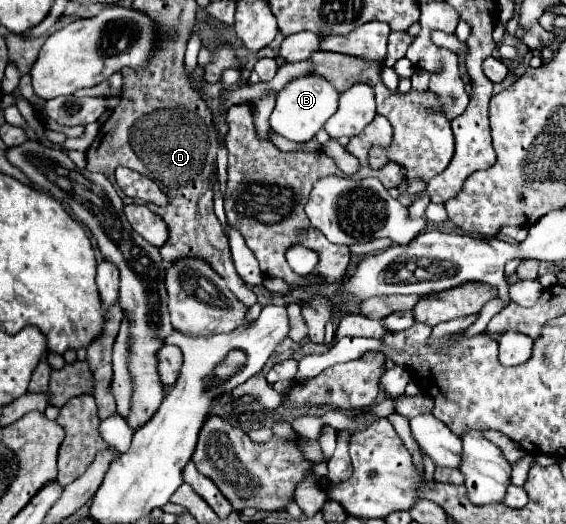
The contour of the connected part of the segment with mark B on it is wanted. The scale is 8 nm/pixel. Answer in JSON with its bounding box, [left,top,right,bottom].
[270,73,340,143]

